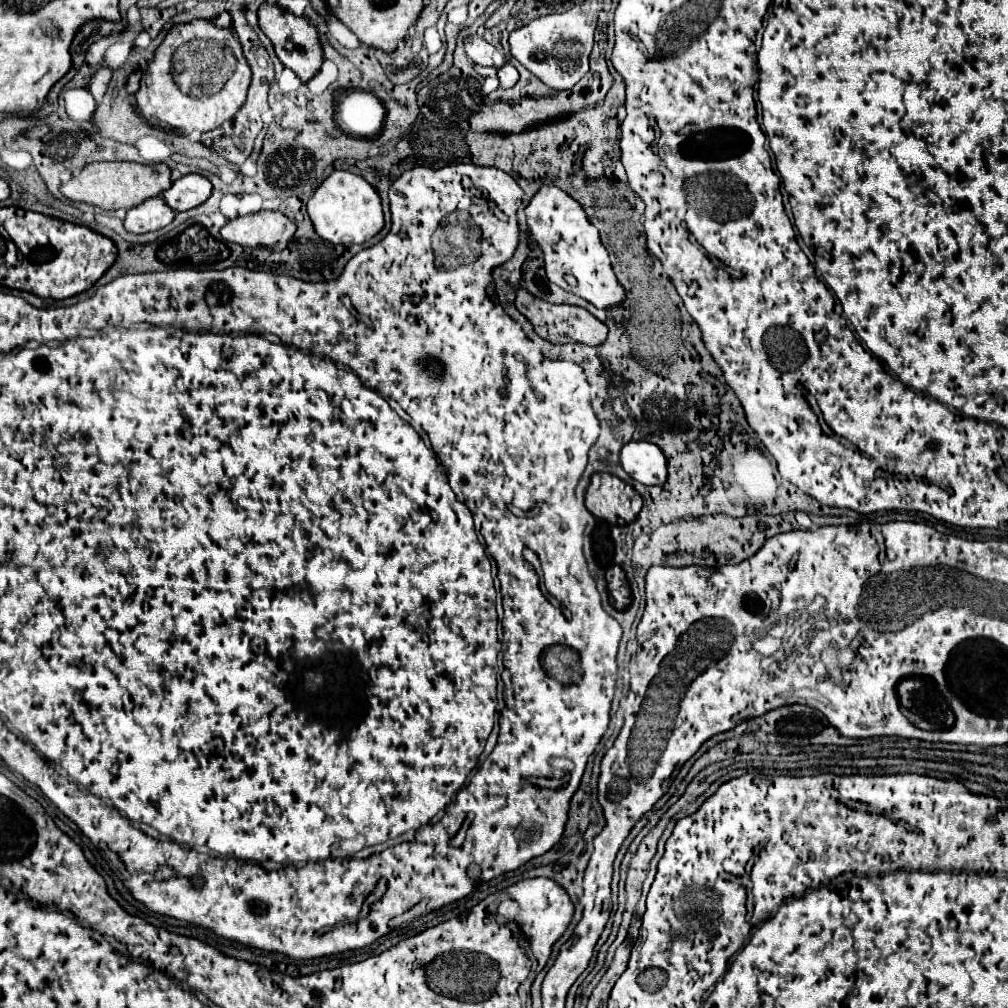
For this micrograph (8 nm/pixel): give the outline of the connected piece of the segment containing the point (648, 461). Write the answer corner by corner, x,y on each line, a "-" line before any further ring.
631,441
621,449
621,467
643,485
665,485
667,457
647,441

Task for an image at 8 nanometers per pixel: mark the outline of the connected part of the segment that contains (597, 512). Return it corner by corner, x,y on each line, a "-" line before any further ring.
595,473
587,487
585,505
597,519
627,525
641,511
641,495
613,473

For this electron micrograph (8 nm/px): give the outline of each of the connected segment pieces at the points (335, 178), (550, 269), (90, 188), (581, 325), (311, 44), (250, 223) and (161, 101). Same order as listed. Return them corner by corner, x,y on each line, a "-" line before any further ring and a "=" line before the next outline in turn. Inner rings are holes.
333,171
309,199
307,213
313,221
317,235
325,241
339,245
365,243
375,237
385,225
381,197
363,177
349,171
=
541,187
525,209
529,229
545,253
545,271
551,283
573,291
597,309
613,309
625,301
625,289
613,273
609,253
599,237
597,227
587,219
585,209
559,187
-
571,275
577,287
571,287
=
91,163
83,167
79,175
73,175
69,183
61,185
61,193
75,203
89,203
107,211
133,209
147,199
161,197
167,185
171,185
171,169
165,163
157,165
139,165
139,163
=
519,289
515,297
515,307
519,313
523,313
531,325
535,327
535,333
549,343
587,343
587,345
601,345
607,337
607,325
595,319
587,309
575,307
575,305
551,305
539,297
533,297
531,293
=
263,3
257,11
259,15
259,27
261,31
271,39
273,47
275,47
275,53
279,57
279,61
289,67
291,71
297,73
297,77
307,83
309,79
313,79
319,69
321,69
321,63
323,63
323,47
321,47
321,41
319,41
319,33
317,29
305,19
305,17
297,17
293,13
289,13
287,9
279,7
279,5
269,5
269,3
=
259,211
237,217
221,229
221,237
243,247
267,247
281,251
295,235
295,223
279,211
=
199,19
175,25
167,33
141,77
141,89
135,93
135,101
147,123
157,129
171,127
183,133
207,133
235,117
247,99
249,85
251,67
235,33
217,27
213,21

